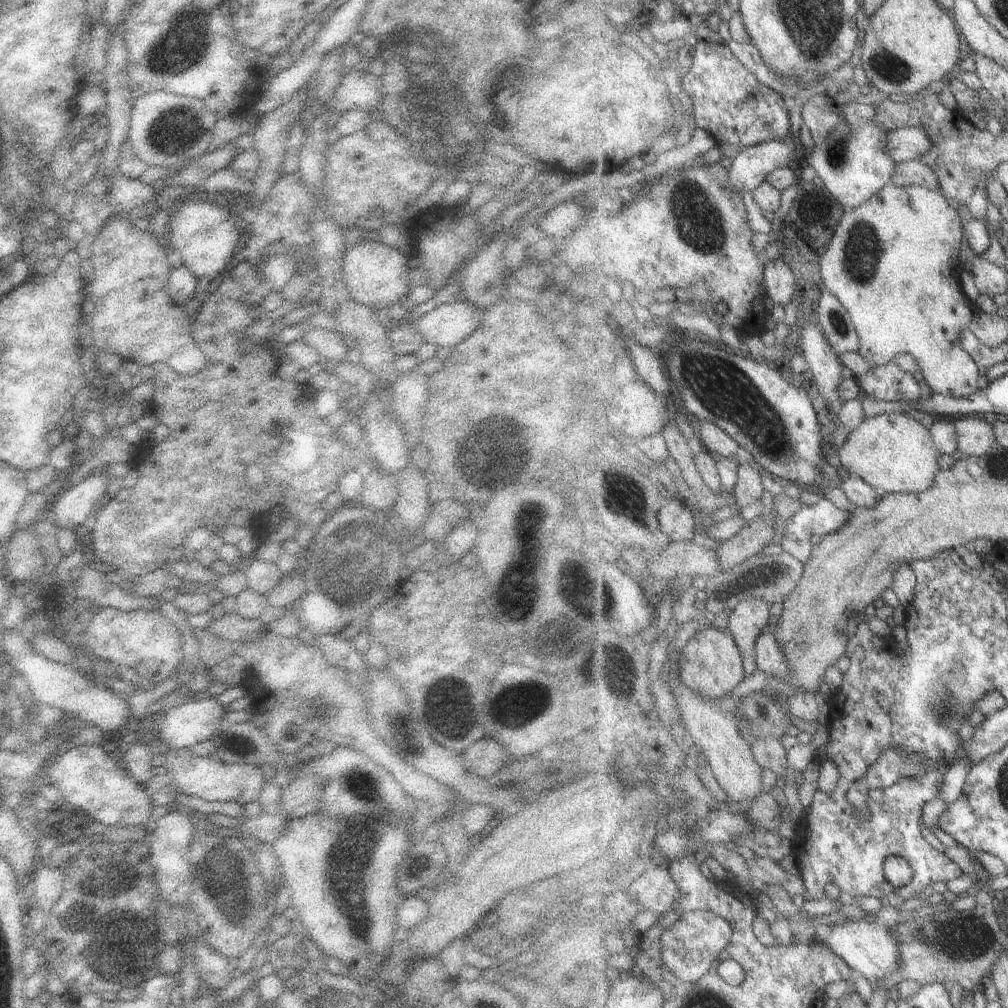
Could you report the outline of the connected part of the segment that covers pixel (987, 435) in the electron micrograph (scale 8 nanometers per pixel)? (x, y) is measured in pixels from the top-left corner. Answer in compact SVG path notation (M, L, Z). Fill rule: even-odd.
M960 418L955 421L958 430L958 448L965 457L984 457L999 445L995 428L986 420Z

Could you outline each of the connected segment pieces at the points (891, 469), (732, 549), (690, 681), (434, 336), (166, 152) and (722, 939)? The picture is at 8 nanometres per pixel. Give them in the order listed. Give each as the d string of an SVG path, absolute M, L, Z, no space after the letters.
M886 413L867 419L860 424L839 449L842 465L848 469L851 476L857 476L874 486L880 494L923 492L932 488L936 476L940 473L940 450L935 445L931 429L918 422L910 413Z
M768 487L759 503L758 518L748 521L747 525L729 541L722 540L717 549L721 572L744 564L750 558L762 554L767 544L777 542L774 502L776 494Z
M708 626L696 633L681 651L682 680L694 690L704 693L704 698L721 699L731 696L732 690L738 688L747 677L747 668L739 642L728 628Z
M462 300L454 304L442 304L440 308L424 313L414 324L416 332L420 332L425 343L436 344L445 351L480 328L482 320L484 312L474 304Z
M156 89L135 99L129 122L129 143L150 168L170 166L206 153L213 139L214 122L217 122L216 117L206 114L200 98L176 96L170 91Z
M704 909L690 911L660 936L660 944L664 944L664 962L680 980L696 982L712 970L720 954L732 943L735 932L728 918Z

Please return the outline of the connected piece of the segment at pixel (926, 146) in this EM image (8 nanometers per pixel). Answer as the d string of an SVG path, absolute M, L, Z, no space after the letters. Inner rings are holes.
M916 126L894 127L888 140L888 153L897 164L922 158L934 148L934 138L926 128Z

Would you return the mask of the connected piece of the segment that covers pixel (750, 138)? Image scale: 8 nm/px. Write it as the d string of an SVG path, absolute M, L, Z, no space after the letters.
M712 38L700 41L695 46L693 64L689 69L683 80L683 88L695 105L697 126L710 132L720 144L734 144L736 148L744 150L774 140L788 140L791 135L790 110L786 106L785 97L774 88L762 84L728 44L716 44Z

